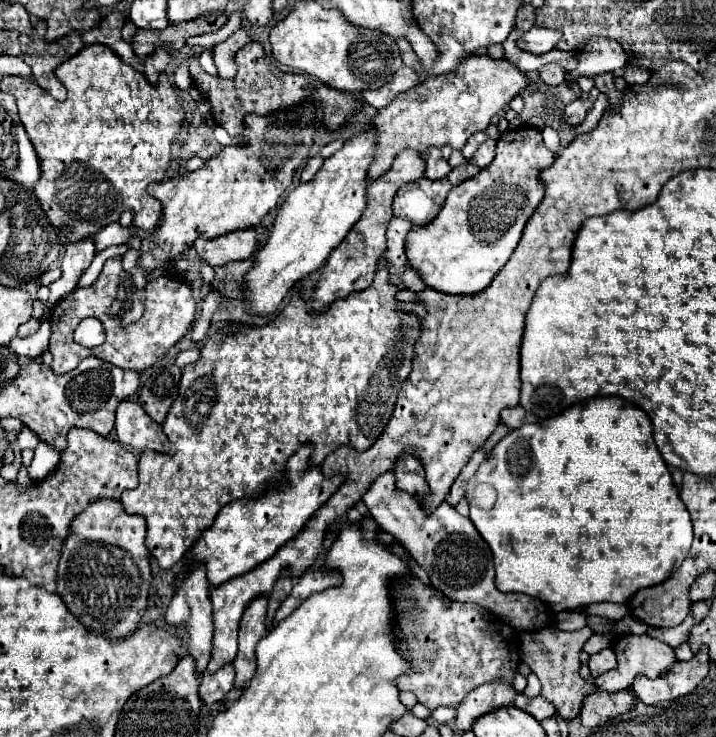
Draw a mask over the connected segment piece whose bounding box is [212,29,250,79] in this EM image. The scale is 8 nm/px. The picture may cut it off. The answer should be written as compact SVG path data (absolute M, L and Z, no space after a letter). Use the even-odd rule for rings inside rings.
M238 29L238 31L232 33L224 43L214 45L212 57L214 57L214 65L216 65L216 69L218 69L218 77L222 77L222 79L234 79L234 77L236 77L234 55L236 55L236 51L242 49L248 41L250 41L248 33L246 33L244 29Z

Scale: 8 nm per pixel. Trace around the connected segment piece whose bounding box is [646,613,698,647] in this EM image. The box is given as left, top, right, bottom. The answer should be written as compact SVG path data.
M690 613L690 617L688 617L690 621L686 621L686 623L680 623L678 627L668 627L668 629L658 629L658 627L648 627L648 635L650 637L654 637L654 639L660 639L660 641L664 641L666 645L670 645L670 647L678 647L680 643L684 643L686 641L686 637L688 637L688 631L690 631L690 627L694 625L694 623L698 623L694 617L692 617L692 613Z

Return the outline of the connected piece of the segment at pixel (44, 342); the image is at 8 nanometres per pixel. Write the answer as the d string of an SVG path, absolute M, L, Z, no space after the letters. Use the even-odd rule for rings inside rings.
M46 315L40 319L40 329L38 329L36 335L26 337L26 339L16 337L16 339L10 341L8 347L10 347L18 357L20 357L20 355L26 355L26 357L40 357L40 355L48 349L50 341L50 323L48 323L46 319L48 319Z

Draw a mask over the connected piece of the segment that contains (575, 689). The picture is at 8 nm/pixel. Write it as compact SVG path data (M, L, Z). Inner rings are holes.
M546 627L546 631L538 631L538 633L524 633L522 635L522 661L532 669L532 673L538 675L542 691L540 695L544 699L548 699L554 707L556 707L556 715L560 715L562 719L570 721L576 719L582 707L582 699L590 693L594 693L594 687L584 681L580 675L581 661L580 651L582 645L590 639L592 629L584 627L580 631L560 631L556 627Z

